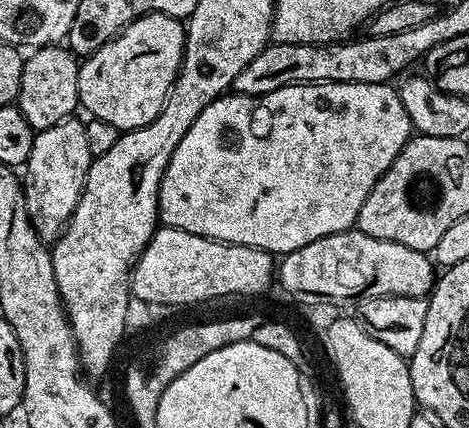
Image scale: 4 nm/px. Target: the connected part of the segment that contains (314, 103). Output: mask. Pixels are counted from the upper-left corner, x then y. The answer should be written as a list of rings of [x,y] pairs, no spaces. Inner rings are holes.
[[[392,83],[388,84],[288,84],[274,92],[262,96],[238,96],[226,94],[211,102],[195,119],[175,152],[171,154],[170,164],[162,176],[161,189],[158,192],[158,210],[160,223],[170,228],[187,230],[191,234],[199,234],[208,240],[221,240],[225,244],[238,244],[248,248],[258,248],[264,252],[284,254],[297,252],[303,246],[315,242],[319,238],[327,238],[336,232],[350,231],[356,225],[357,215],[367,202],[367,194],[379,182],[379,178],[395,162],[403,146],[411,138],[414,131],[413,123],[409,121],[407,110],[401,101],[401,93]],[[229,135],[237,135],[237,144],[229,141]]]

